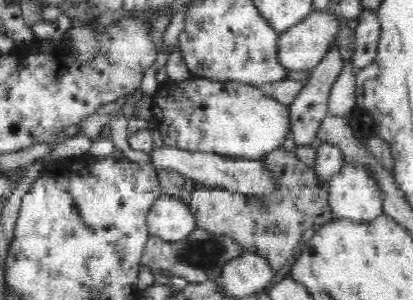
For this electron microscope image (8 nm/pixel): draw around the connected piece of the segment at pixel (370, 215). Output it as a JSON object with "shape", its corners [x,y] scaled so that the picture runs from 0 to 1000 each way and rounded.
{"shape":[[[833,537],[828,563],[801,587],[794,650],[801,713],[867,740],[896,740],[932,713],[932,630],[923,623],[923,590],[906,577],[906,547],[874,537]]]}

